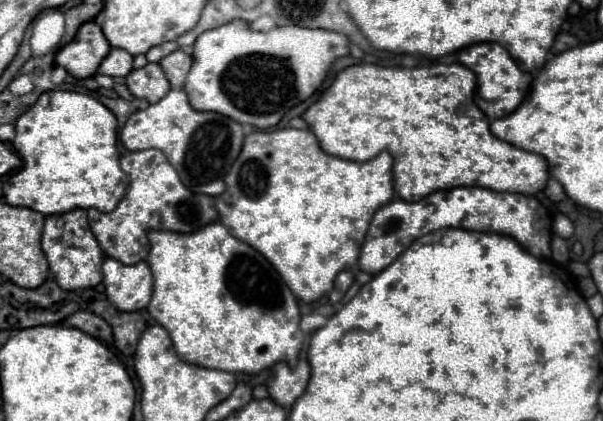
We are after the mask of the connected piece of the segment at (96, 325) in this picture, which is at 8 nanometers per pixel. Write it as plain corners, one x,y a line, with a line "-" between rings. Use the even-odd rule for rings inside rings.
79,310
71,316
65,318
65,324
73,326
73,328
79,328
83,332
87,332
89,336
95,336
99,340
105,340
105,342
111,342
113,340
113,334
111,334
111,326
97,314
89,312
89,310

